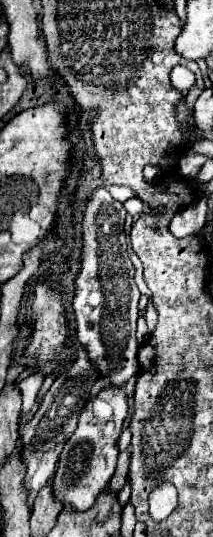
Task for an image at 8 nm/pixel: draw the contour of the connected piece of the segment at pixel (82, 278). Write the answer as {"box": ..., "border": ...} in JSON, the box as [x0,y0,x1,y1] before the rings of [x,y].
{"box":[74,187,140,385],"border":[[[104,187],[96,189],[84,213],[82,269],[76,277],[74,295],[76,337],[92,353],[92,363],[100,367],[100,375],[110,385],[124,385],[138,371],[136,319],[140,291],[134,283],[134,265],[126,251],[124,219],[124,205],[114,201]]]}

